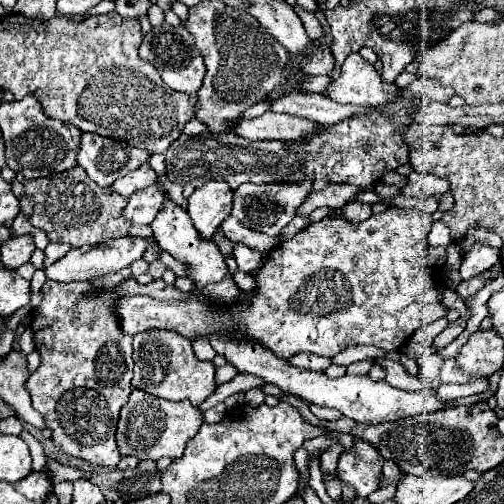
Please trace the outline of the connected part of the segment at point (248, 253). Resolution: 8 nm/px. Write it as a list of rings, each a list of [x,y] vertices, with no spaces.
[[[235,245],[233,257],[237,261],[239,271],[253,271],[253,269],[261,267],[261,263],[263,263],[261,253],[259,251],[253,251],[253,249],[245,247],[245,245]]]

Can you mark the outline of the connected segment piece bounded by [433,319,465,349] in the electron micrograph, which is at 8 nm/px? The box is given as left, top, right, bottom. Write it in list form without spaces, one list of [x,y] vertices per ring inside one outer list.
[[[457,321],[457,323],[451,323],[443,333],[439,333],[437,337],[435,337],[435,341],[433,341],[433,347],[435,349],[439,349],[439,347],[445,347],[445,345],[449,345],[461,331],[465,329],[465,321]]]

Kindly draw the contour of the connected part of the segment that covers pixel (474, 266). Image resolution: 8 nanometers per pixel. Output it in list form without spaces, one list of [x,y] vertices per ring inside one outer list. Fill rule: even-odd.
[[[475,243],[473,249],[463,255],[463,263],[459,269],[461,279],[467,281],[475,275],[481,275],[485,269],[493,267],[495,263],[499,263],[499,249],[493,249],[485,243]]]

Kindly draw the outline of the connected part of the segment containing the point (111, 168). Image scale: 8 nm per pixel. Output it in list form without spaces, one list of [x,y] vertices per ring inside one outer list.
[[[83,133],[79,165],[99,187],[109,187],[129,171],[137,169],[141,163],[147,163],[149,155],[149,151],[139,151],[121,141]]]

